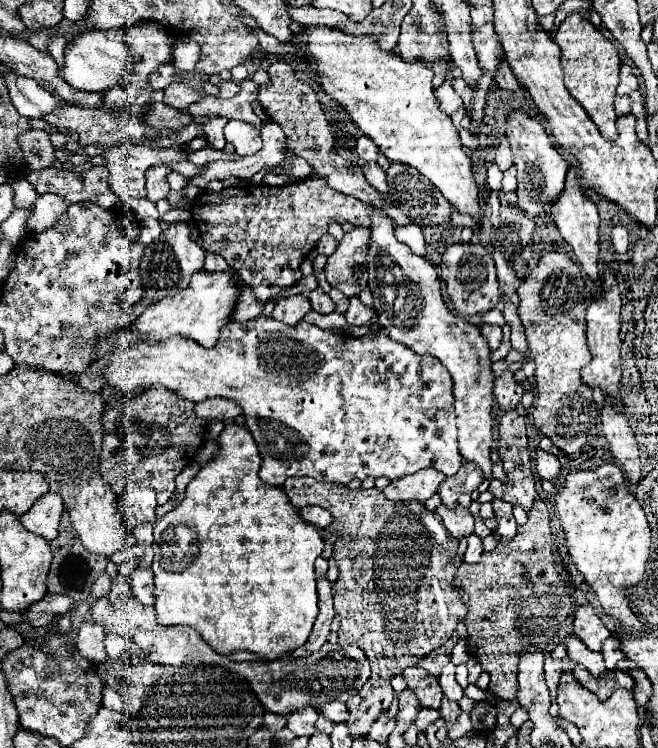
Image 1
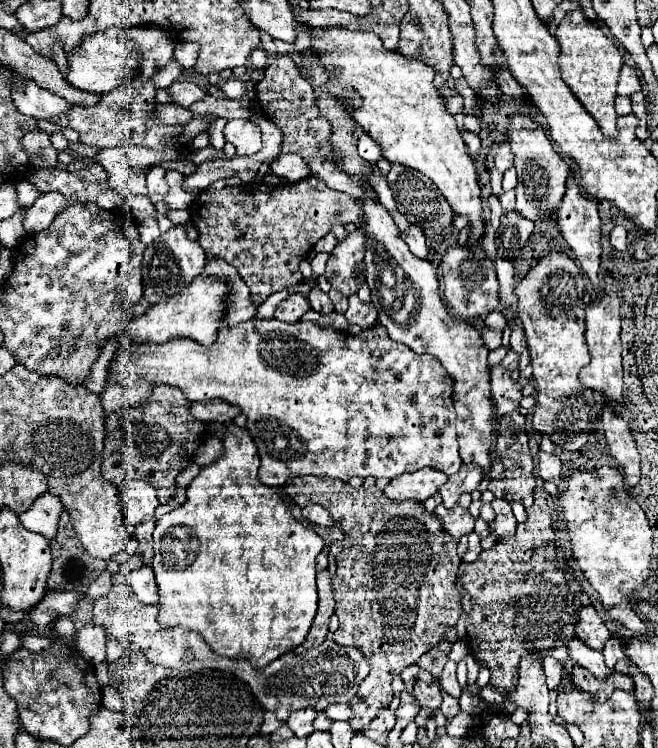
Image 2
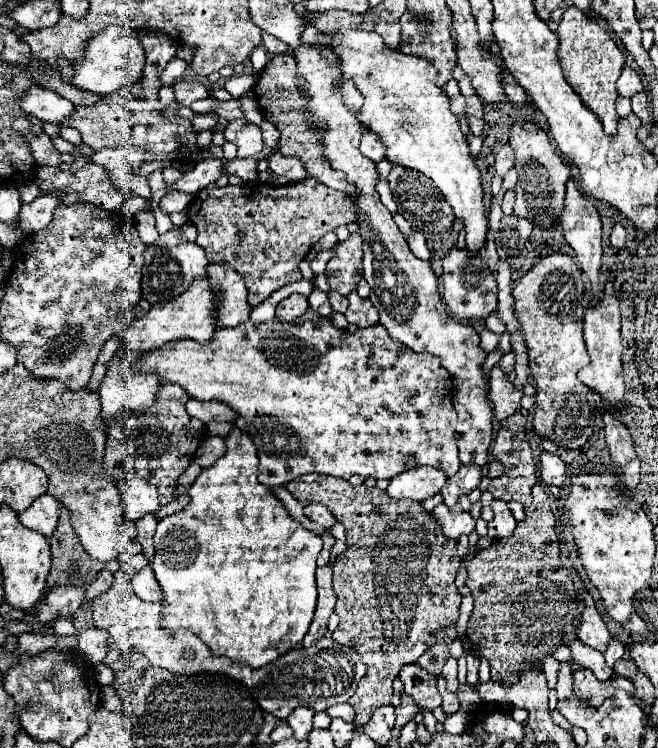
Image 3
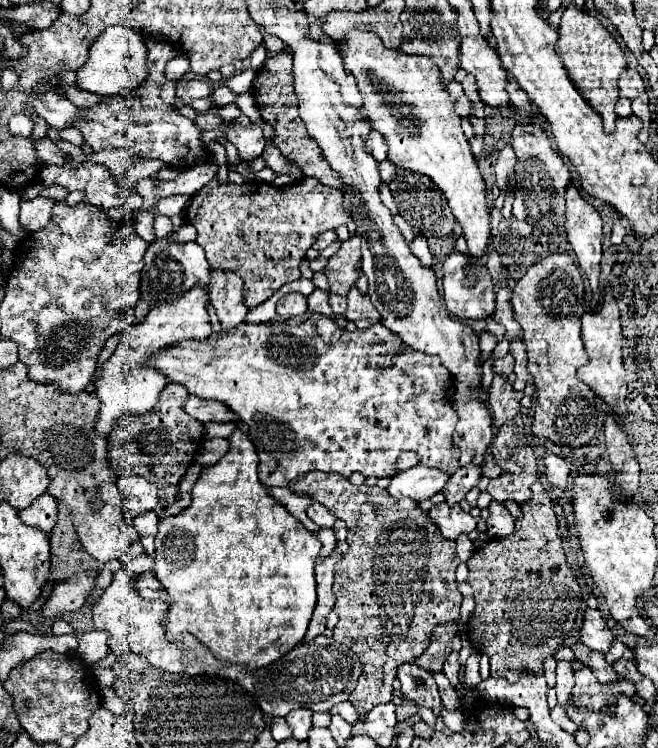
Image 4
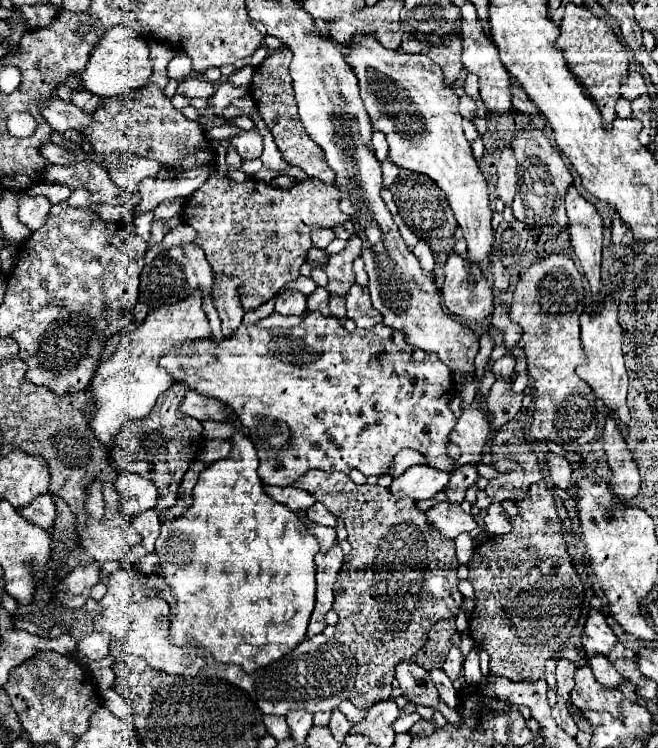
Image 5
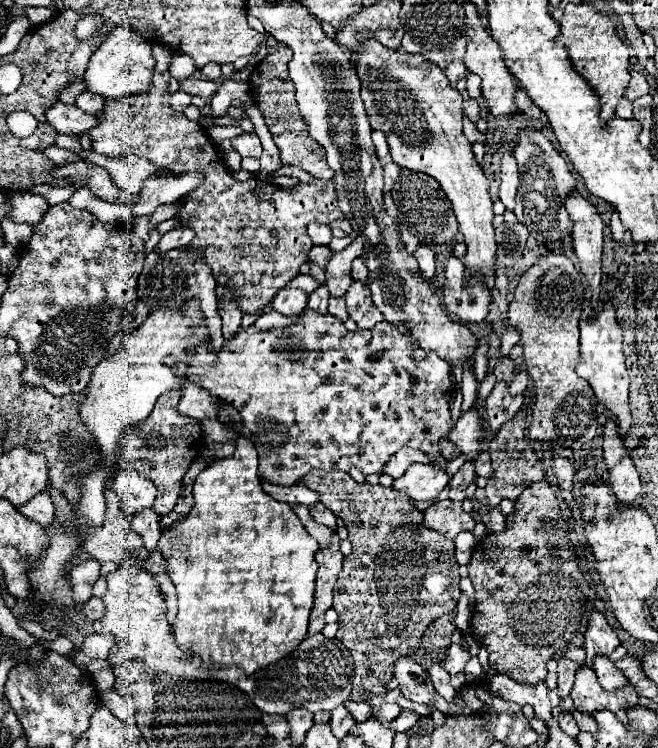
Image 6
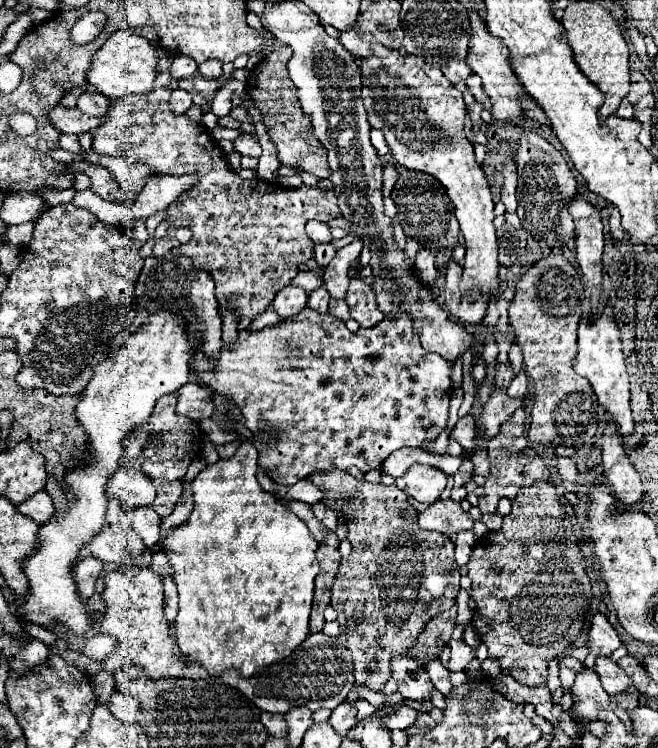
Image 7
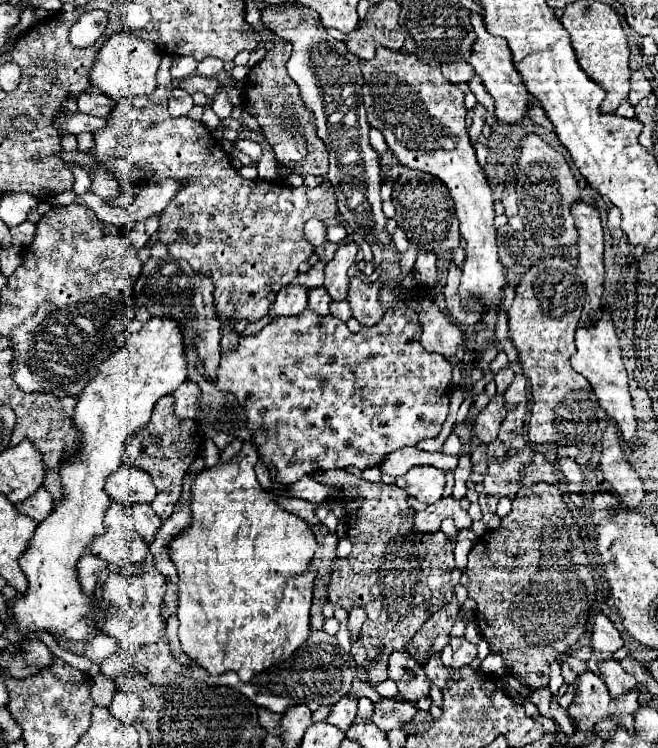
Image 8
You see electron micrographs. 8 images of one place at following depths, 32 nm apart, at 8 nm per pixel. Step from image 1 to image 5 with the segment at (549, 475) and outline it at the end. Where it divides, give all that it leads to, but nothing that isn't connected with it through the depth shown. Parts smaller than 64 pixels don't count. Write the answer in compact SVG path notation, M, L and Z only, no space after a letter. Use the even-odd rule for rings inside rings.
M548 454L546 464L548 464L548 470L550 470L550 482L552 482L556 488L562 488L562 490L570 488L570 476L572 476L570 462L568 462L564 456Z

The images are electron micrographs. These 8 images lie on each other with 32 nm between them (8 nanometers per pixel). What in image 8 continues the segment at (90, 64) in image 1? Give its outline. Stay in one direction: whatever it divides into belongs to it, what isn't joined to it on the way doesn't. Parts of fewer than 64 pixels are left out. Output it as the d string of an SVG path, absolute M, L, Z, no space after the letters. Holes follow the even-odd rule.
M116 32L96 54L96 62L90 70L90 82L114 102L128 96L152 94L152 90L156 88L158 66L160 66L160 50L152 42L142 40L130 32Z

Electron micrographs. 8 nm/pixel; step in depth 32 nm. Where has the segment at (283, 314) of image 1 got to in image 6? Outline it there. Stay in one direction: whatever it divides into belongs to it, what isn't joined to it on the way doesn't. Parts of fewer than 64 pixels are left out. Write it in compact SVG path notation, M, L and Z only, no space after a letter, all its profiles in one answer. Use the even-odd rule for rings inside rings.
M284 288L278 292L278 296L274 298L274 310L284 314L284 316L292 316L292 314L302 314L306 308L306 300L308 296L302 290L296 288Z

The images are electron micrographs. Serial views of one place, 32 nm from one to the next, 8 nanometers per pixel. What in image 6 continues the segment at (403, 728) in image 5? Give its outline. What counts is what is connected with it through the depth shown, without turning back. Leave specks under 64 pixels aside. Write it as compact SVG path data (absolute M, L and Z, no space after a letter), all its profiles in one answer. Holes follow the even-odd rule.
M402 710L402 712L398 714L398 718L394 718L394 720L390 722L390 728L396 730L396 732L406 732L406 730L410 730L418 720L420 720L420 714L418 714L418 712Z

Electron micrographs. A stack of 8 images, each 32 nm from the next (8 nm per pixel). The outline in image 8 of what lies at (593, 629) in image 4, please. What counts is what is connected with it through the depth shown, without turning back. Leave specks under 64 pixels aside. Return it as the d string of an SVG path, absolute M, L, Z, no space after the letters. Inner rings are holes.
M598 614L594 618L594 630L592 630L592 656L586 660L588 668L600 676L598 672L598 660L602 658L612 658L612 654L624 646L624 640L620 638L620 632L614 628L614 624L608 620L608 616Z

